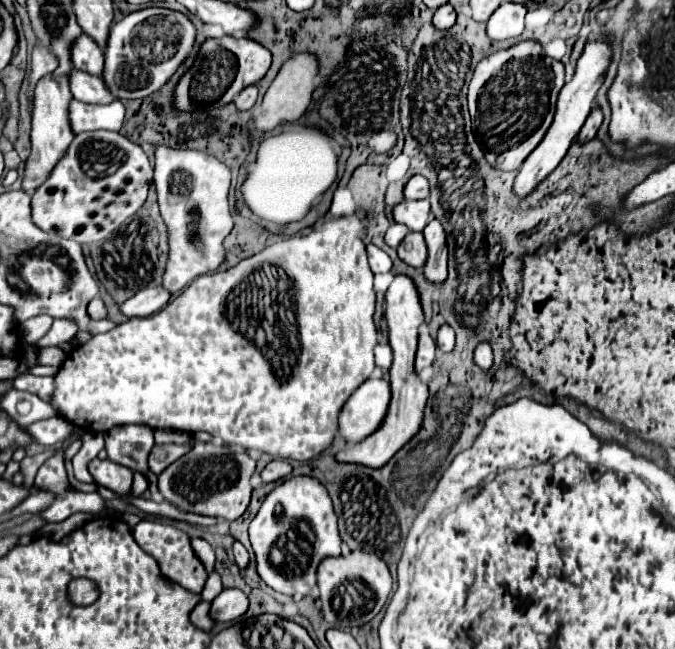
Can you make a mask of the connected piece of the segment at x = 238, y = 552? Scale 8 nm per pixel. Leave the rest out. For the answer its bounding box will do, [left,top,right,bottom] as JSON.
[233,540,249,568]

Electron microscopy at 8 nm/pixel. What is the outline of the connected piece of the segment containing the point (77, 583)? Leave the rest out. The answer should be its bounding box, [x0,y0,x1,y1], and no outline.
[69,578,99,606]

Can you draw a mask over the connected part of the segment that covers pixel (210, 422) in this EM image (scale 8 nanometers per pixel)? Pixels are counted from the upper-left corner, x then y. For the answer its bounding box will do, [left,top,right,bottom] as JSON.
[49,212,377,462]

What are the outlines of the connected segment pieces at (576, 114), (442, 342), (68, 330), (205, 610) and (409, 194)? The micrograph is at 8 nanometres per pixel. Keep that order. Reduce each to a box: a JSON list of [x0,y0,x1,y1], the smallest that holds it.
[[513,36,611,200],[437,324,455,352],[32,320,77,347],[191,602,215,630],[405,176,427,200]]

